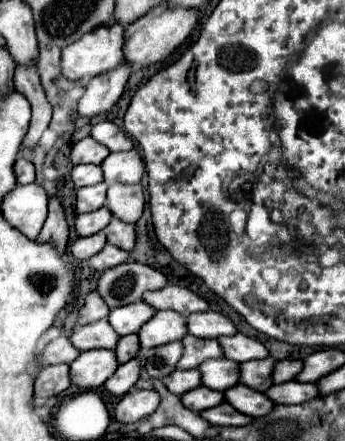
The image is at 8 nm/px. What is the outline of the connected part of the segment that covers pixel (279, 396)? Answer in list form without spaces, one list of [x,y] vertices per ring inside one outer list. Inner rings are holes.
[[[290,381],[290,383],[280,383],[272,385],[266,393],[274,403],[284,403],[284,405],[300,405],[312,399],[320,397],[320,391],[316,383],[300,383],[300,381]]]

